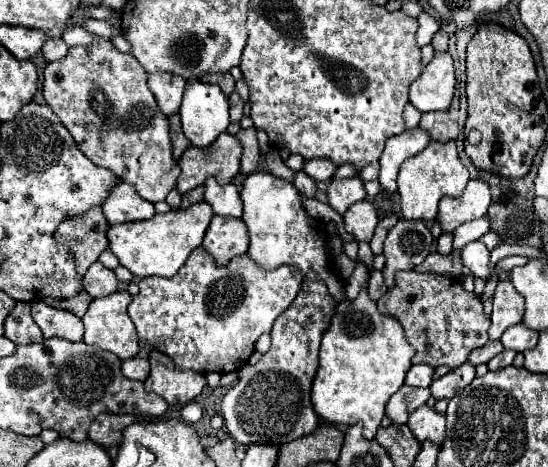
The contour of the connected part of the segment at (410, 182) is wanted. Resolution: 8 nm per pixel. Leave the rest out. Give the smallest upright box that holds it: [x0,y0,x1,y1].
[398,141,468,221]

